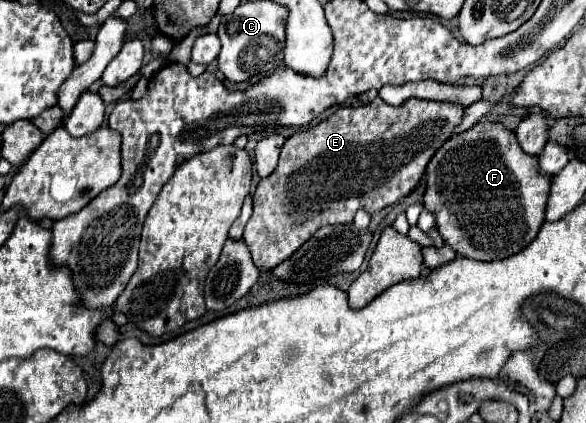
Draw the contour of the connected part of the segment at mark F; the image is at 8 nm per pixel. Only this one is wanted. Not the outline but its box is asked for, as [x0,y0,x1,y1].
[424,122,552,260]

